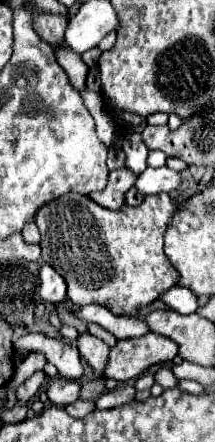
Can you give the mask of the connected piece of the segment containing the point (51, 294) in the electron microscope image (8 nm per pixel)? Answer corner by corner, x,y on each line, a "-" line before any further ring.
50,265
40,267
38,295
42,297
42,301
48,301
48,303
62,303
66,299
66,281

